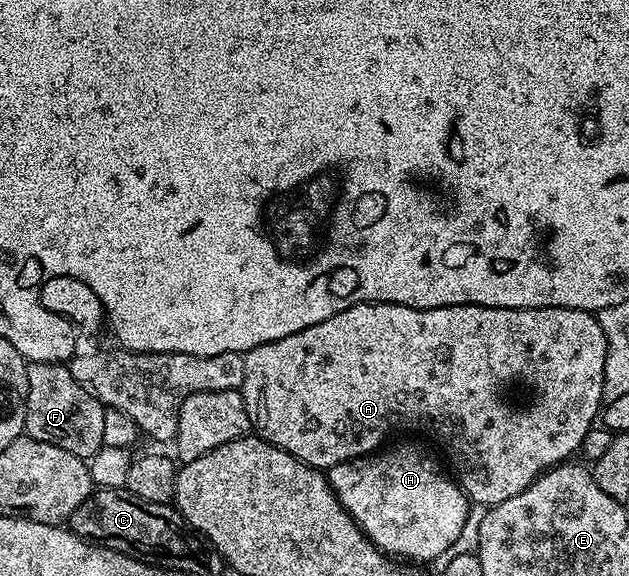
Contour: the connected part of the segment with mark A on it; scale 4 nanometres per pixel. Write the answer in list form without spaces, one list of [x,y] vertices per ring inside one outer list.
[[[355,304],[338,314],[334,314],[330,318],[326,318],[326,322],[318,322],[306,330],[300,330],[298,334],[292,334],[286,338],[278,338],[274,342],[266,342],[262,346],[254,346],[249,352],[243,353],[244,386],[242,395],[246,402],[249,425],[253,429],[261,428],[261,430],[256,429],[259,430],[258,435],[261,440],[266,440],[269,444],[273,444],[274,447],[286,450],[303,464],[309,464],[312,468],[319,468],[321,470],[345,464],[348,460],[357,460],[360,456],[366,456],[377,451],[385,443],[383,440],[391,432],[404,432],[407,428],[429,428],[430,431],[437,432],[440,435],[441,442],[448,447],[448,452],[452,455],[452,464],[456,467],[457,474],[455,473],[455,475],[458,477],[460,487],[464,489],[465,496],[473,504],[482,503],[491,506],[506,502],[506,498],[510,498],[514,494],[526,490],[533,484],[541,472],[546,472],[549,468],[561,463],[560,436],[571,434],[572,428],[568,424],[582,419],[583,416],[592,416],[595,412],[597,415],[601,411],[602,393],[604,391],[604,359],[606,358],[607,349],[606,334],[602,334],[602,326],[599,319],[593,313],[584,312],[580,308],[491,308],[490,306],[478,306],[477,304],[459,304],[458,306],[442,306],[441,308],[411,308],[410,306],[402,306],[401,304]]]

